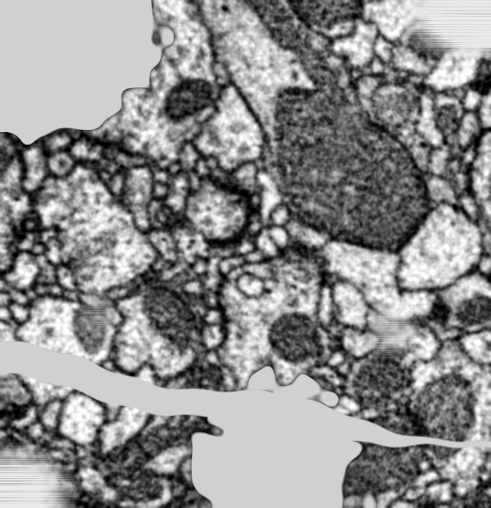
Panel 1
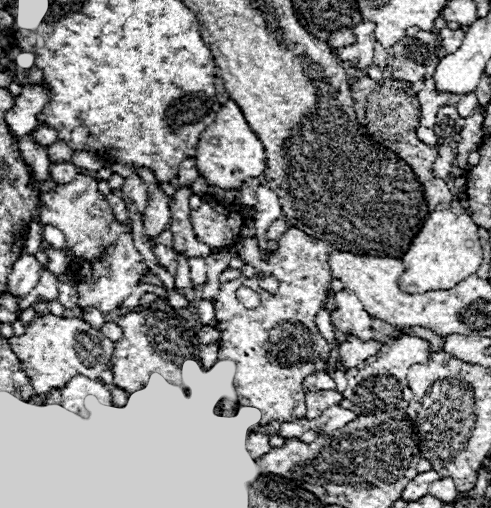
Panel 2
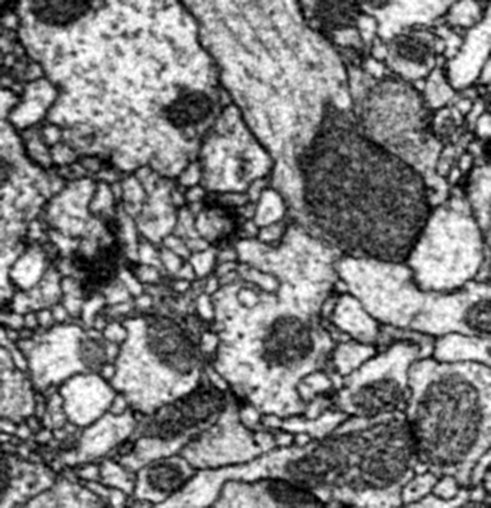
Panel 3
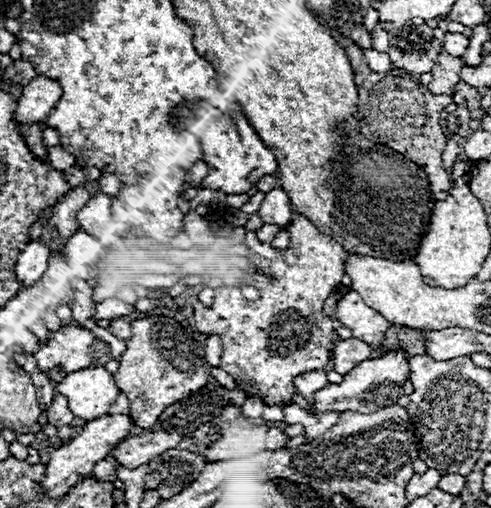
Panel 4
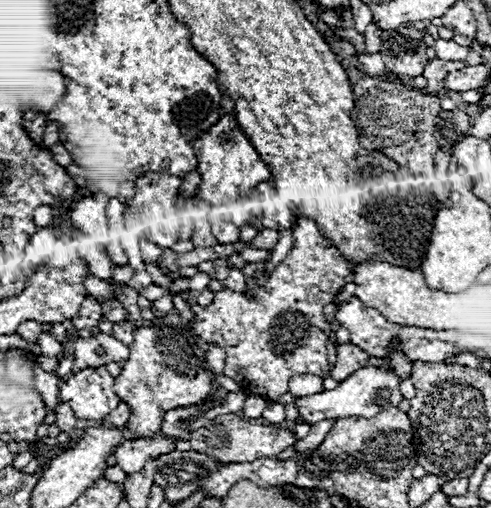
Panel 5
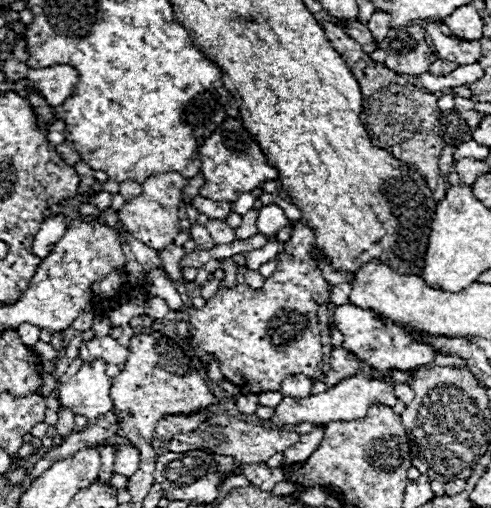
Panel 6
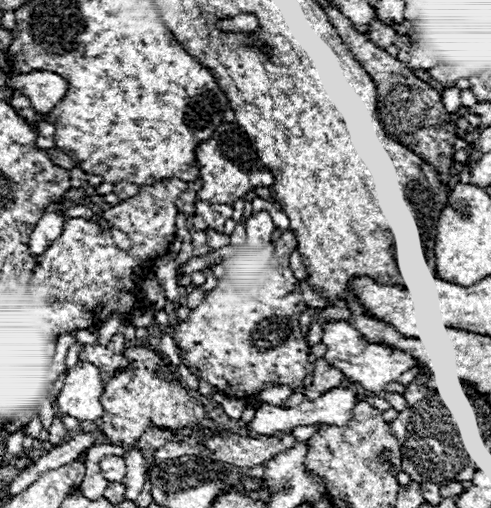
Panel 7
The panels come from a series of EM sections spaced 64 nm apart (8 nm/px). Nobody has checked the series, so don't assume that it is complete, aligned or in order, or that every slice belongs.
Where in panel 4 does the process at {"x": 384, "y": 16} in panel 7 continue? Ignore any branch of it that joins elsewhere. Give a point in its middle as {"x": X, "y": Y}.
{"x": 380, "y": 37}

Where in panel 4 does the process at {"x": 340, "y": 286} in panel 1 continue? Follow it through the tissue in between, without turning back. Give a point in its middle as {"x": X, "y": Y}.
{"x": 367, "y": 325}

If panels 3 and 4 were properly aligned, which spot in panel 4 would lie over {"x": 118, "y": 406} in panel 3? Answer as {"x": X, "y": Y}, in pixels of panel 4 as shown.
{"x": 121, "y": 402}

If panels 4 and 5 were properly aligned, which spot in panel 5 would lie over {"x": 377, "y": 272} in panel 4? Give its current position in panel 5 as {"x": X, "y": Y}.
{"x": 378, "y": 275}

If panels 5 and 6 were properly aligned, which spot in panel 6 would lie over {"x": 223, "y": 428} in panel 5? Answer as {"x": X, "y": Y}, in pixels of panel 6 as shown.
{"x": 219, "y": 429}

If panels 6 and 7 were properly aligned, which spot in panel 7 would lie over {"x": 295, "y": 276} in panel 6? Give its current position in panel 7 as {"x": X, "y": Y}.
{"x": 278, "y": 285}

